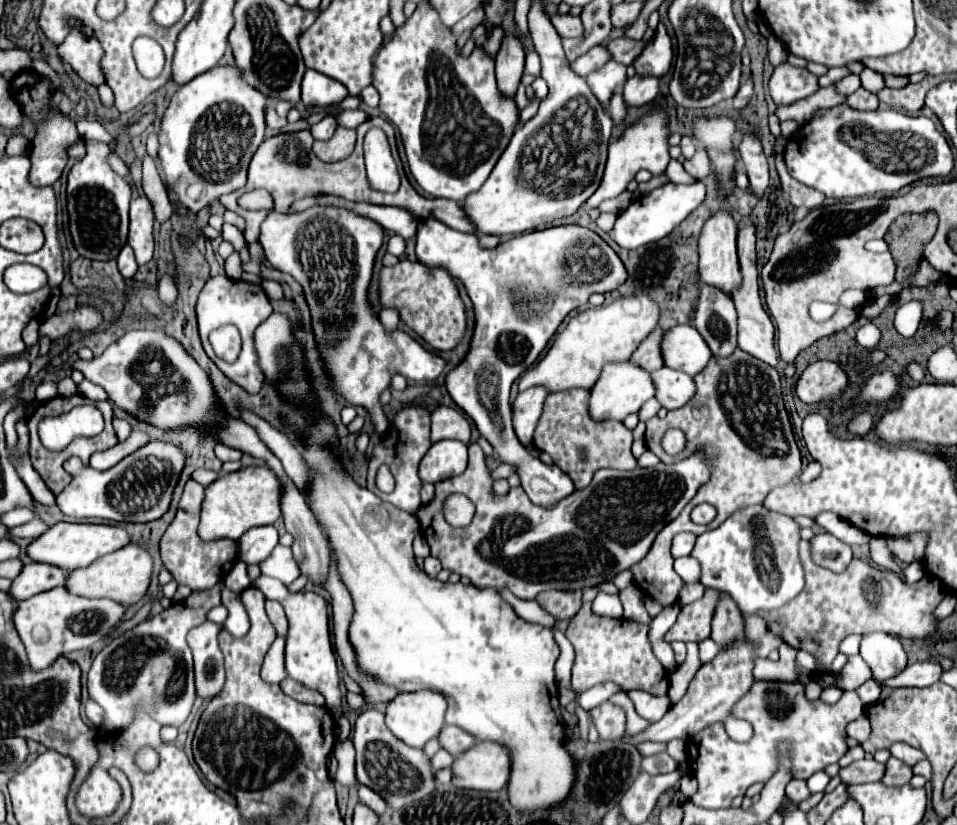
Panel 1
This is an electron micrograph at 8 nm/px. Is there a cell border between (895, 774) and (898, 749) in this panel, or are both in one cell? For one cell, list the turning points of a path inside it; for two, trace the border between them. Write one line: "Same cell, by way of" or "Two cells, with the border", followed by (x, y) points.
Two cells, with the border (891, 756), (898, 758), (900, 761), (903, 761), (905, 762), (905, 764), (908, 764), (910, 767), (912, 767)

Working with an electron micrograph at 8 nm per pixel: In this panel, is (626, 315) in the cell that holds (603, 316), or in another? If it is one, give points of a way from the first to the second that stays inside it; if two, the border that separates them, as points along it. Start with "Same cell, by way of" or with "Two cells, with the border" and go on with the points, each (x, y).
Same cell, by way of (614, 315)

